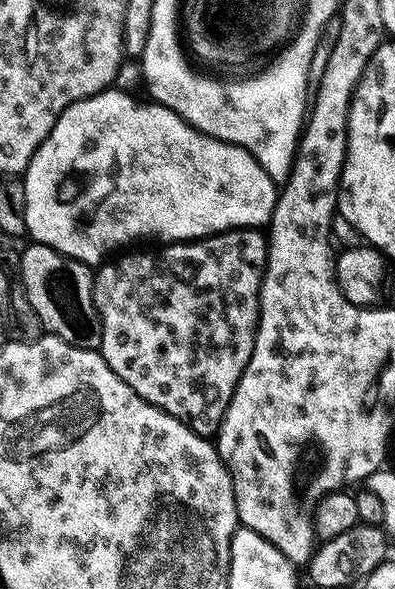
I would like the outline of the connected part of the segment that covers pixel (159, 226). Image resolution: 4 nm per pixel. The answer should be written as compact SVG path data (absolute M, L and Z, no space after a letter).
M119 87L102 89L97 95L89 95L61 111L53 131L49 131L49 135L37 147L36 153L29 159L27 169L21 174L21 180L25 187L26 236L31 237L30 240L34 244L48 245L61 255L72 257L92 267L98 267L114 254L111 253L114 249L119 249L122 245L137 240L138 237L156 237L159 243L186 243L230 229L254 229L270 226L271 216L275 210L275 201L279 197L279 189L273 183L271 176L261 167L261 163L257 163L250 148L242 149L239 145L231 144L230 140L218 141L207 134L199 133L179 117L165 115L164 108L150 100L138 101L137 98L122 93Z

